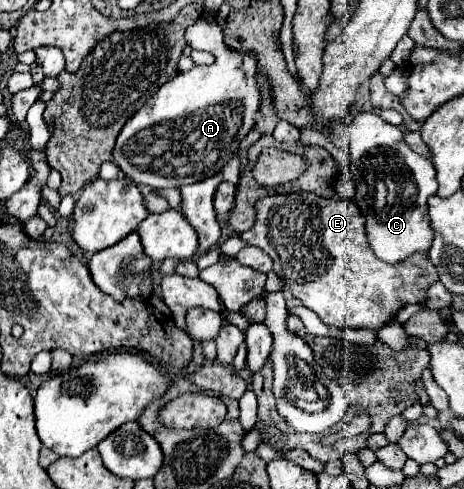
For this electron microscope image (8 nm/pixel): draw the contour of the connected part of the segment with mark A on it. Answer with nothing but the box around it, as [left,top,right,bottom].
[112,18,262,188]

